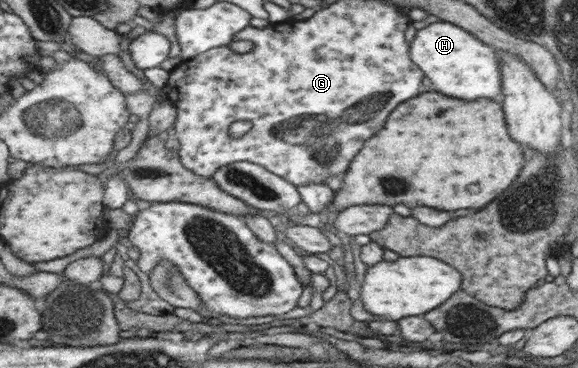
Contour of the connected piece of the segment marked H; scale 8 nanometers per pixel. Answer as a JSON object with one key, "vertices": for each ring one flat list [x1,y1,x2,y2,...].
{"vertices":[[431,22,415,31,411,46,412,62,424,70,425,77,435,85,435,91,457,99,489,98,497,102,504,95,499,87,499,59,496,49,452,22]]}

